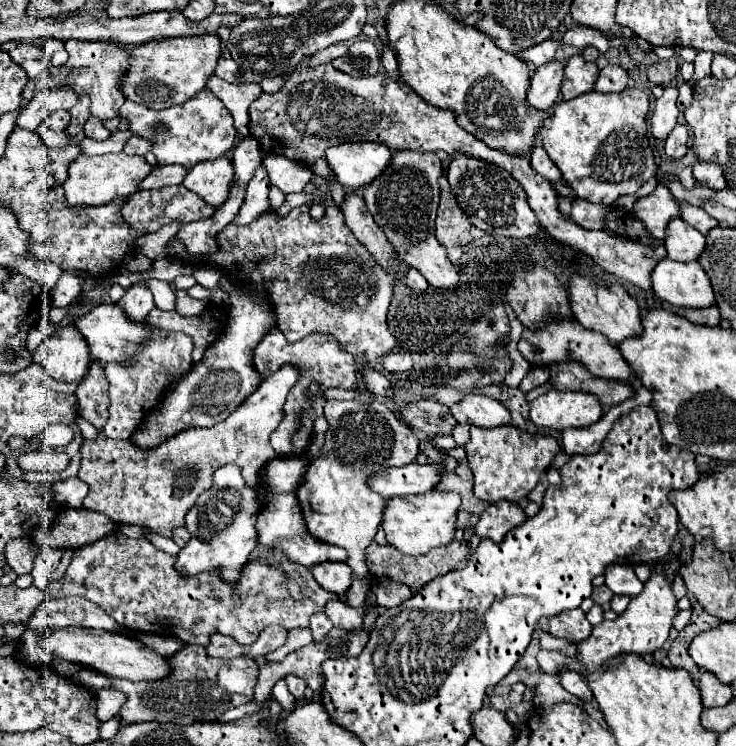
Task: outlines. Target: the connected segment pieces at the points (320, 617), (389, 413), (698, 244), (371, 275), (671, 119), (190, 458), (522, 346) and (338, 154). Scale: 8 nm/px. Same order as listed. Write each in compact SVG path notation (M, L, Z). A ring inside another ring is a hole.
M321 611L321 613L317 613L317 615L313 615L313 619L311 619L311 631L313 631L313 643L321 643L325 637L327 637L327 633L333 629L333 623L331 623L331 619Z
M331 399L325 403L325 419L329 423L325 445L321 455L307 467L303 483L297 487L297 499L311 537L343 547L353 575L357 579L371 579L365 551L381 525L385 499L373 493L365 481L387 467L411 463L419 453L419 439L381 399Z
M673 219L665 233L667 257L673 261L697 261L701 251L705 251L705 235L693 231L683 219Z
M307 205L291 209L291 213L279 221L275 219L273 211L267 211L251 225L227 225L219 235L219 243L221 251L211 255L209 263L215 267L225 267L223 273L237 281L249 281L265 287L273 303L273 311L277 313L277 327L283 331L289 343L295 343L309 333L325 333L333 337L343 351L365 363L377 363L397 345L397 339L391 335L385 323L395 277L383 271L369 251L355 239L337 207L327 207L325 217L319 223L311 221Z
M667 87L665 93L655 101L655 109L653 109L653 117L651 117L651 133L657 141L665 141L669 131L673 131L673 127L677 125L679 109L677 109L675 101L677 101L675 87Z
M283 365L223 423L209 429L185 429L151 449L141 449L131 439L115 441L103 433L95 441L85 439L81 445L79 479L89 485L89 495L83 499L83 507L103 513L115 523L141 525L157 535L173 537L175 529L185 527L185 513L195 505L197 497L213 485L213 473L219 467L227 463L237 465L245 485L257 487L265 463L277 457L269 439L281 425L285 397L297 383L297 377L297 367Z
M563 319L563 321L553 321L547 323L547 327L541 327L537 333L525 329L521 339L519 339L519 351L521 355L531 363L531 365L549 365L553 361L561 361L561 359L573 359L583 363L589 371L593 371L593 375L601 377L601 379L621 379L631 383L633 379L629 379L631 367L627 365L627 361L621 357L619 349L613 347L609 343L609 339L605 339L605 335L601 333L593 333L585 327L581 327L577 321L573 319Z
M343 143L329 147L325 159L337 181L353 191L365 189L393 159L393 151L381 143Z

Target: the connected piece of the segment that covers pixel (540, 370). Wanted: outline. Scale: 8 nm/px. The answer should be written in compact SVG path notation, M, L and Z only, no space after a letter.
M531 367L529 373L525 375L525 379L521 381L519 389L521 389L523 393L529 393L531 389L547 383L547 379L549 379L549 369L547 369L547 367Z

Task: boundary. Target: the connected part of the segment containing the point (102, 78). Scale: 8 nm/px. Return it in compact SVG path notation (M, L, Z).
M77 39L65 41L65 49L69 53L69 61L59 69L49 67L39 77L39 91L41 91L41 87L49 87L49 89L53 89L53 87L71 87L77 93L77 97L85 95L85 97L91 99L91 115L93 117L99 117L101 121L119 117L121 103L125 103L125 97L119 91L119 77L121 77L121 71L127 67L129 51L121 49L115 43L77 41Z

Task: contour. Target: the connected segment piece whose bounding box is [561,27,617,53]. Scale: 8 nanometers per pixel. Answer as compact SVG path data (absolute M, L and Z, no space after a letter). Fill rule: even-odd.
M575 27L575 29L569 29L563 33L561 37L565 44L575 45L579 49L585 49L587 45L593 45L597 47L601 53L605 53L609 47L615 47L617 45L617 39L613 41L607 41L605 35L601 35L597 29L587 29L587 27Z

